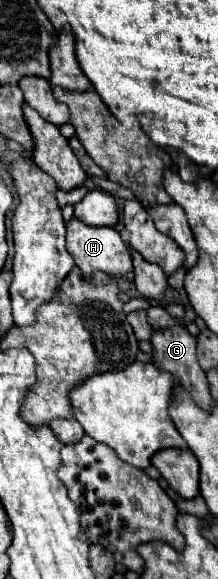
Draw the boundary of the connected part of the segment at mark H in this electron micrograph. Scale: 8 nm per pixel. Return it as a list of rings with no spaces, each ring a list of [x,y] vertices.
[[[71,219],[67,223],[67,249],[73,253],[73,259],[83,275],[103,271],[111,277],[127,277],[133,271],[131,249],[113,227],[87,227],[85,223]]]

